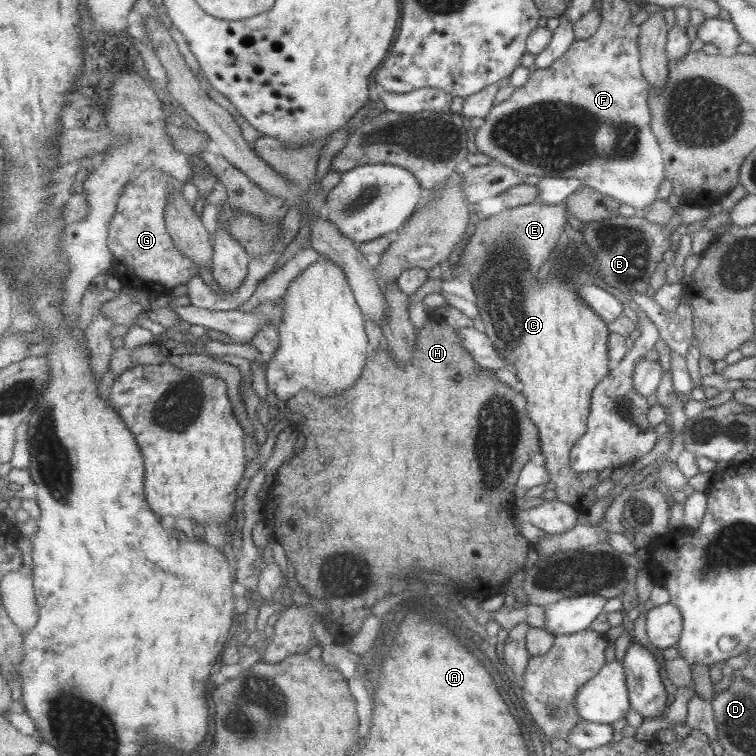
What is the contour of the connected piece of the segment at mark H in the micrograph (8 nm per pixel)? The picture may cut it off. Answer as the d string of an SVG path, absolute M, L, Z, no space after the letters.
M430 314L425 326L422 326L420 331L415 332L415 350L412 353L411 360L408 360L407 365L398 366L394 361L394 358L390 355L388 350L385 349L384 345L381 346L380 350L373 351L371 356L368 356L366 367L364 368L364 376L360 376L360 378L353 384L353 387L347 388L347 391L339 394L337 398L329 398L329 397L317 397L315 393L311 393L311 391L302 391L298 396L295 396L291 401L286 403L287 408L293 413L300 413L305 416L305 420L303 421L303 425L294 426L299 432L303 433L305 436L304 448L300 455L294 456L290 461L284 461L282 465L277 469L275 473L274 483L272 484L272 489L270 490L269 500L265 497L261 499L263 503L263 518L269 522L269 520L273 520L273 522L269 522L269 524L273 524L275 526L275 541L279 542L283 548L285 549L285 556L287 557L287 563L292 565L295 568L295 582L294 584L300 584L305 588L305 592L313 598L318 598L320 600L325 600L328 602L328 609L321 614L322 620L324 620L324 625L326 629L331 633L331 636L335 643L341 645L345 645L353 636L357 634L359 628L361 628L361 622L365 620L366 616L371 614L373 604L377 602L377 600L381 600L383 596L387 596L389 594L389 590L391 590L391 586L395 584L395 582L399 582L399 580L403 580L403 582L423 582L427 583L427 580L424 581L421 578L405 578L407 576L407 572L409 570L419 570L422 572L430 572L435 574L442 574L443 576L447 576L452 584L456 584L457 586L461 586L463 590L463 594L465 596L471 596L471 598L476 598L477 601L482 601L487 598L489 595L493 595L494 593L499 593L506 586L507 579L510 575L513 575L522 564L526 562L526 552L531 547L528 541L518 533L516 527L514 527L514 503L517 498L514 496L514 484L516 483L519 471L521 467L529 461L529 457L540 452L540 446L538 441L538 430L537 427L531 422L531 419L528 417L526 411L526 399L523 395L520 394L517 388L512 389L505 384L497 381L497 379L493 376L493 370L483 368L479 364L477 364L468 352L465 352L458 345L458 337L457 330L453 330L453 328L447 326L445 322L441 318L433 316Z

